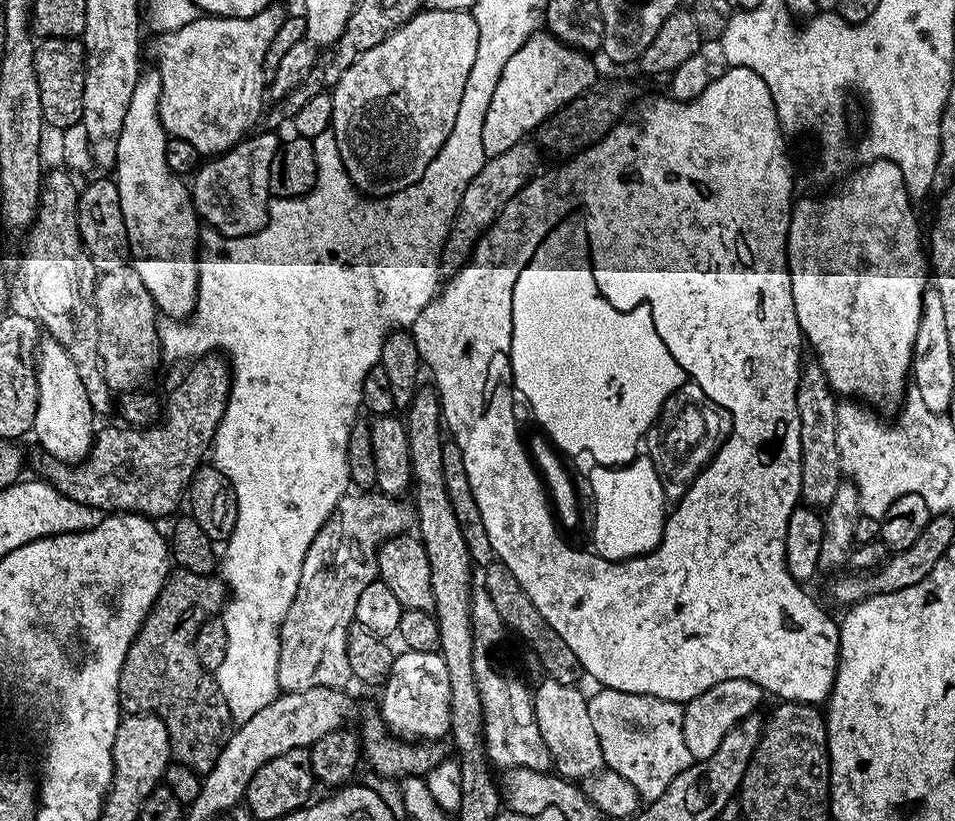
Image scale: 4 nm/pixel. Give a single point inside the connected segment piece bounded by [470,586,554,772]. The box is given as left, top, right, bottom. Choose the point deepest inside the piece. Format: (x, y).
(512, 739)

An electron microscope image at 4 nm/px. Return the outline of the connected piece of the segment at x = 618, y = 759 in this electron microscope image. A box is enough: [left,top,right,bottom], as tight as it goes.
[588,687,692,801]

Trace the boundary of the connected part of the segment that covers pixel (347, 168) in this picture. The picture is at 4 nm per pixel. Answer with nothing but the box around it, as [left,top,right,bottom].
[330,8,478,198]

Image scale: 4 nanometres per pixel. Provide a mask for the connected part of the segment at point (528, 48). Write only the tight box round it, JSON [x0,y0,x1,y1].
[494,31,594,108]

